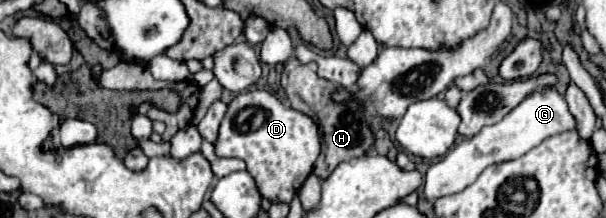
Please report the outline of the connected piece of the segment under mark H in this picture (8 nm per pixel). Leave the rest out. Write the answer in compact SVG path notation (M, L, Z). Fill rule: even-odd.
M293 55L285 63L285 69L281 73L281 85L293 109L303 111L313 120L317 120L321 141L321 152L314 164L314 174L317 177L325 179L325 175L331 175L339 163L363 157L375 147L375 133L371 129L371 121L365 115L365 105L357 103L357 99L349 99L349 103L333 103L333 91L337 91L337 85L317 75L315 61L303 65Z

